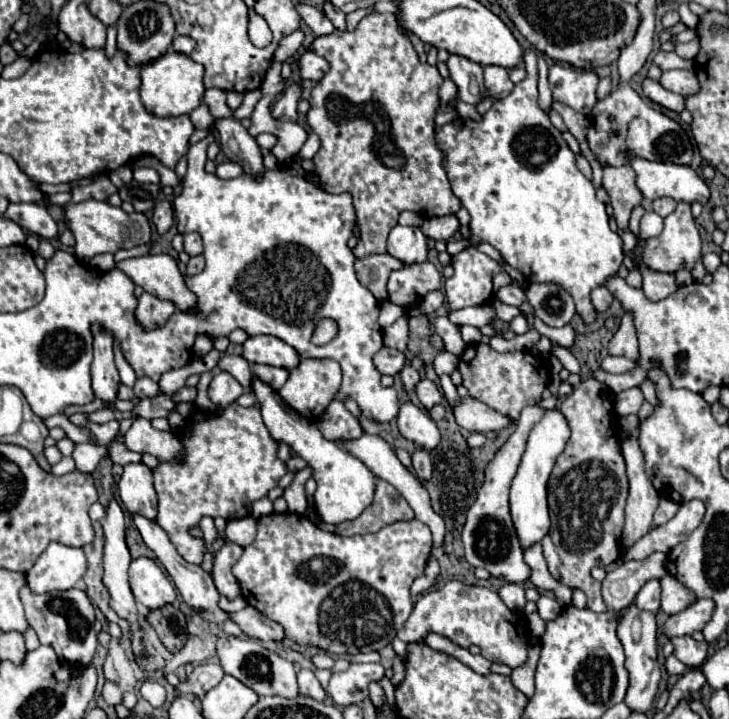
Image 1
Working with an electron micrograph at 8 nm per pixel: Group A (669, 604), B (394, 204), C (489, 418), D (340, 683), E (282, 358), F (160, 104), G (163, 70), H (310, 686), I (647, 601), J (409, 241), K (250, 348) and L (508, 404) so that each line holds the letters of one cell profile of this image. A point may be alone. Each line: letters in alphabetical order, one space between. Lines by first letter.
A
B
C
D
E K
F G
H
I
J
L

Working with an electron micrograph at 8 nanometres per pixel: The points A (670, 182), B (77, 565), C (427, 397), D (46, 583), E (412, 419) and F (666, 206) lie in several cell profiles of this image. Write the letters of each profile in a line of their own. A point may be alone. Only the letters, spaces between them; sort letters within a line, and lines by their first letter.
A
B D
C
E
F

